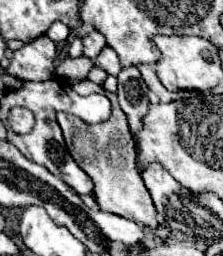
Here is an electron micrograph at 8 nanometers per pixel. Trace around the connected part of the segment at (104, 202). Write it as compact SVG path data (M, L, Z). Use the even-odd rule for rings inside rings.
M81 80L79 84L73 86L73 90L79 96L89 96L93 92L105 94L113 104L109 120L99 122L99 124L87 124L81 118L77 118L73 114L65 114L65 112L57 114L57 122L59 122L63 138L67 142L69 154L91 176L91 180L95 184L93 196L99 204L99 208L103 212L117 214L117 216L123 216L137 224L143 224L147 228L157 228L157 212L155 212L153 200L149 196L149 190L145 188L143 178L135 168L135 140L131 136L127 116L123 114L123 110L117 104L117 94L107 92L103 86L93 84L91 80ZM69 140L71 140L71 144L69 144Z

